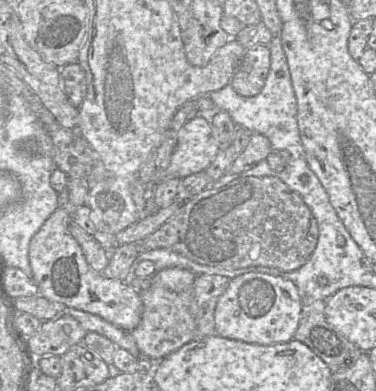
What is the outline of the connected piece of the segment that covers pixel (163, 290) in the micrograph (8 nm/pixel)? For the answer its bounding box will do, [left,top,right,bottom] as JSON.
[130,267,202,361]

